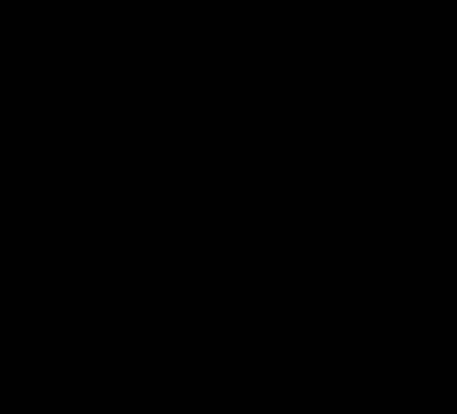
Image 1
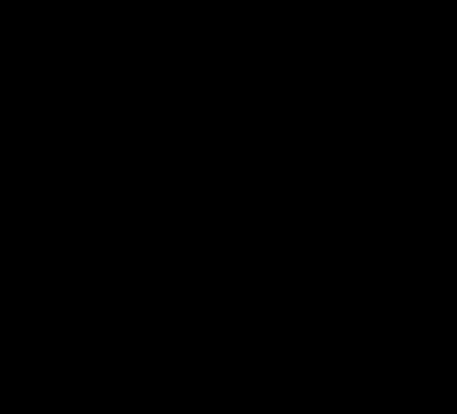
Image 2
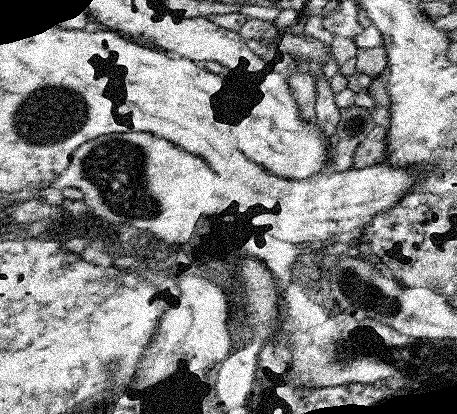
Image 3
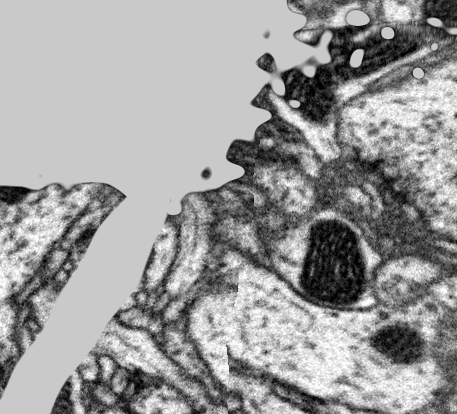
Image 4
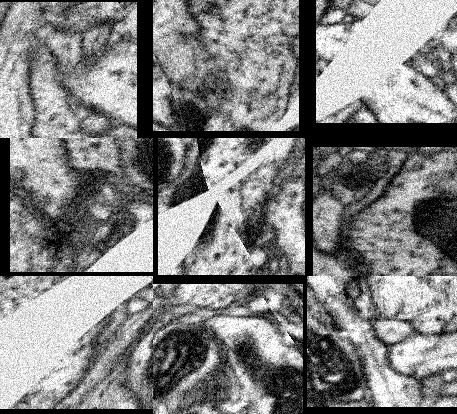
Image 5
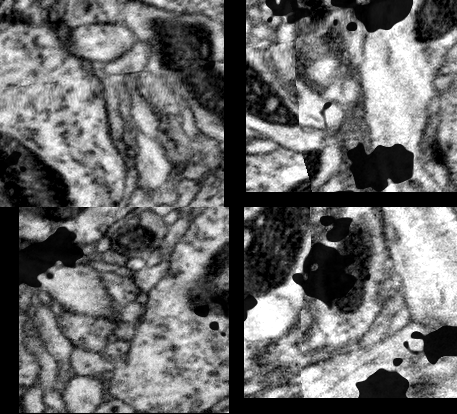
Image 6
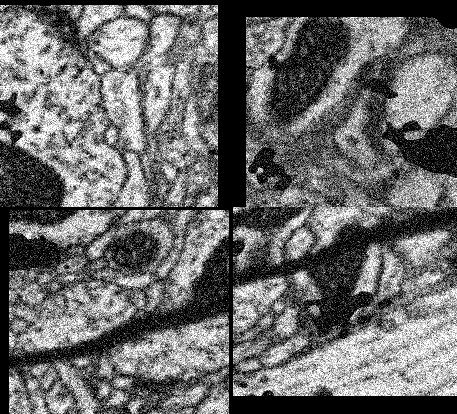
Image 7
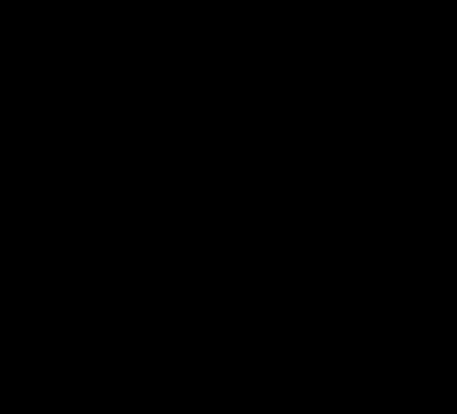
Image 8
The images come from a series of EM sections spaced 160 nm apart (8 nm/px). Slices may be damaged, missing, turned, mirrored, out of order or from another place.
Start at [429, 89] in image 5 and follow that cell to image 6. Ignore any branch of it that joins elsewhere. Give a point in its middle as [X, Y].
[79, 289]

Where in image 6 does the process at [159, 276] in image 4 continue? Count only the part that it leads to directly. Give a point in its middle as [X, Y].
[154, 170]

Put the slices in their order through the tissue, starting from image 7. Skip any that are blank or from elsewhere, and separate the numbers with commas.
7, 6, 5, 4, 3

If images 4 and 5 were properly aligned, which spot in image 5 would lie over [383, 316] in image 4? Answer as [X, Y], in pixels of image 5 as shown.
[68, 119]

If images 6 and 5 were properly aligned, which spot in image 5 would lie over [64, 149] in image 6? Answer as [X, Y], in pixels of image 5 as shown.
[414, 264]

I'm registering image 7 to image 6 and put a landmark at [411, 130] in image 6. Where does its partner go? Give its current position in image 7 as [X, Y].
[419, 199]

